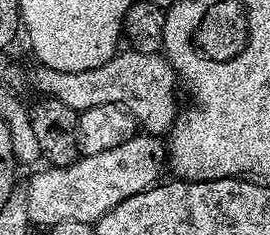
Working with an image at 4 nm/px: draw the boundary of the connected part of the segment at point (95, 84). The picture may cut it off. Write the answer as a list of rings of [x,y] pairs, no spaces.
[[[132,49],[120,50],[105,65],[97,69],[85,69],[77,73],[62,71],[56,67],[39,65],[31,75],[31,83],[40,96],[61,101],[76,113],[97,109],[97,105],[117,105],[135,118],[136,124],[146,134],[166,136],[175,121],[175,83],[177,73],[162,54],[150,55]]]

